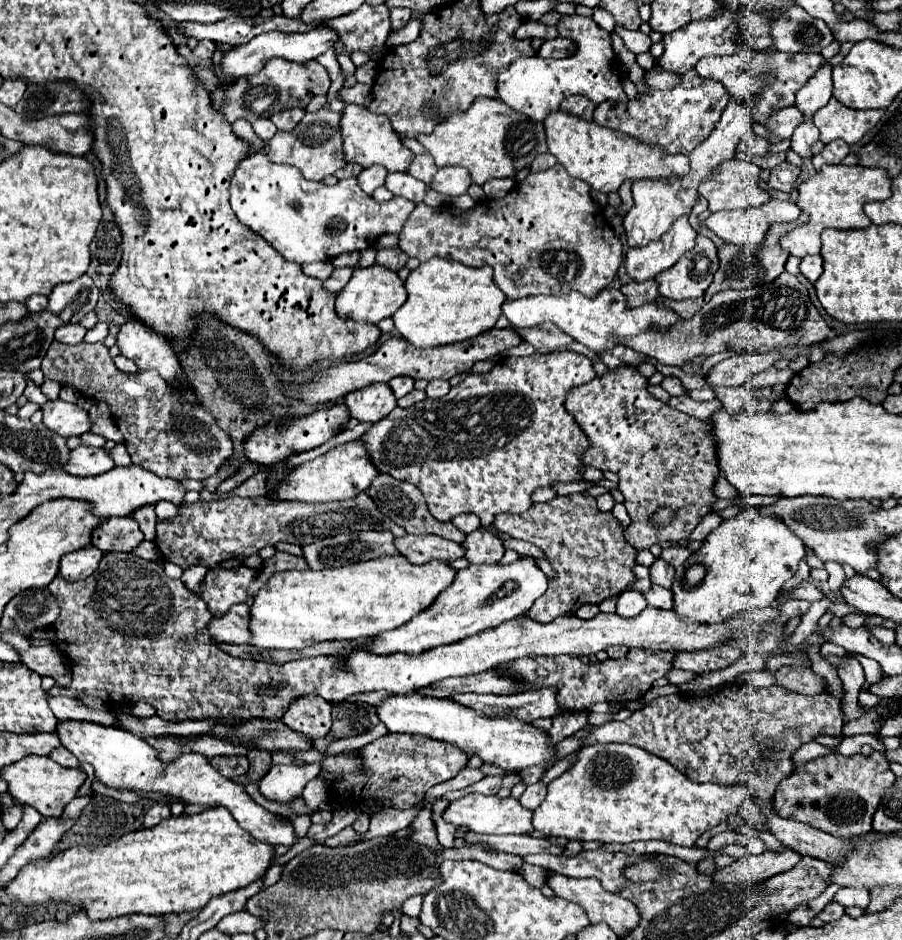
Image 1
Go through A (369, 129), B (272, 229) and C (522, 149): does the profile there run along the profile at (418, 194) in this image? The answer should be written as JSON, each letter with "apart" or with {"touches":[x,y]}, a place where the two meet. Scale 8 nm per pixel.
{"A":{"touches":[397,170]},"B":{"touches":[405,198]},"C":"apart"}

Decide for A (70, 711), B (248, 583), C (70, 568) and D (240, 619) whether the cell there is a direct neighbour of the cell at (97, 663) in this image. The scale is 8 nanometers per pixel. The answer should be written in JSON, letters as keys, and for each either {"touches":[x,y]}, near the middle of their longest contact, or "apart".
{"A":{"touches":[70,696]},"B":{"touches":[206,604]},"C":{"touches":[81,579]},"D":{"touches":[209,631]}}

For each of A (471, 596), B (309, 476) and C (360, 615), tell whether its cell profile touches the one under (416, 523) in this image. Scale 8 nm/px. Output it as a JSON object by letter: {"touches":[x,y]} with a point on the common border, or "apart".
{"A":"apart","B":{"touches":[372,481]},"C":"apart"}

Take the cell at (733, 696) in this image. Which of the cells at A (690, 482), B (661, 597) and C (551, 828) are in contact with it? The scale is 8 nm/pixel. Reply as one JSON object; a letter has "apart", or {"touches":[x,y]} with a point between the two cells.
{"A":"apart","B":"apart","C":{"touches":[671,764]}}

